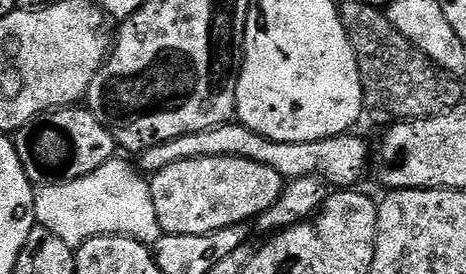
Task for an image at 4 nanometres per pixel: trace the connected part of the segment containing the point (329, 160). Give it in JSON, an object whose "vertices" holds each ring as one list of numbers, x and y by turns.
{"vertices":[[229,123,217,129,209,129,206,132,195,133,193,136,184,136,178,140,168,141,166,144,156,145,144,151,139,156,139,168,148,175,160,173,168,166,176,162,186,161,189,158,198,157,232,157,248,159,251,162,260,163,262,166,271,167,278,171,280,177,286,181,296,181,304,177,318,176,329,186,340,191,348,191,360,181,364,168,369,168,370,153,368,157,368,145,359,141,353,135,332,137,330,140,315,141,302,144,278,144,270,141,259,133,253,133,251,129,241,124]]}

